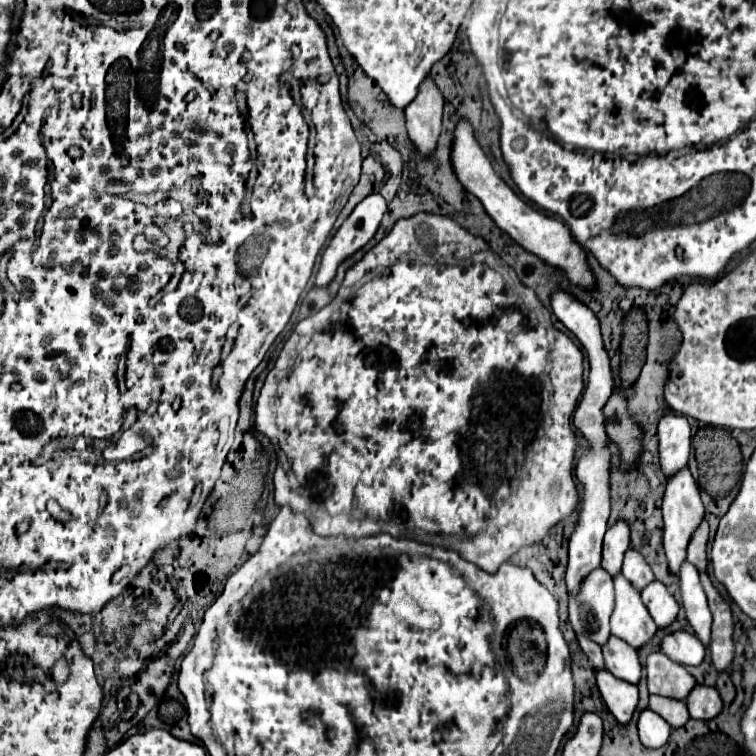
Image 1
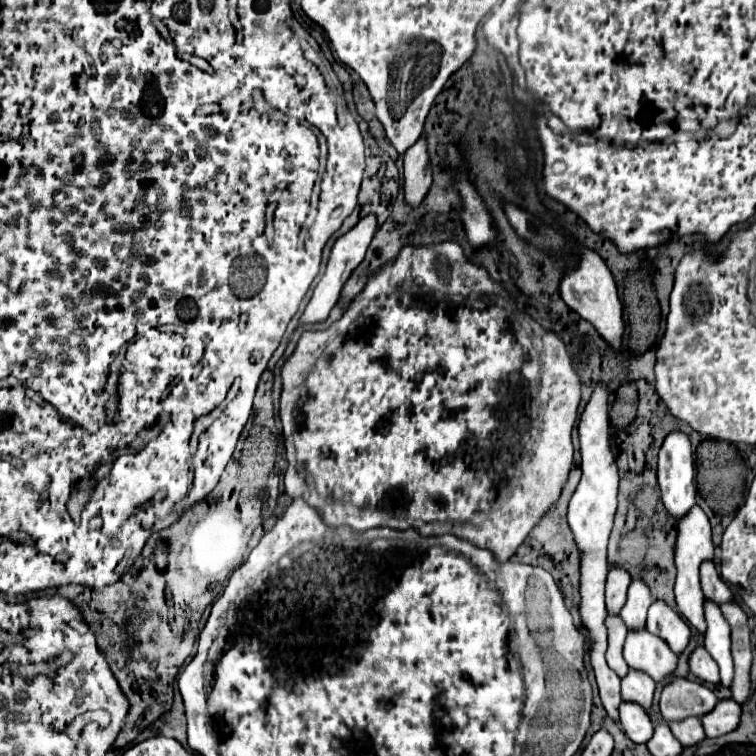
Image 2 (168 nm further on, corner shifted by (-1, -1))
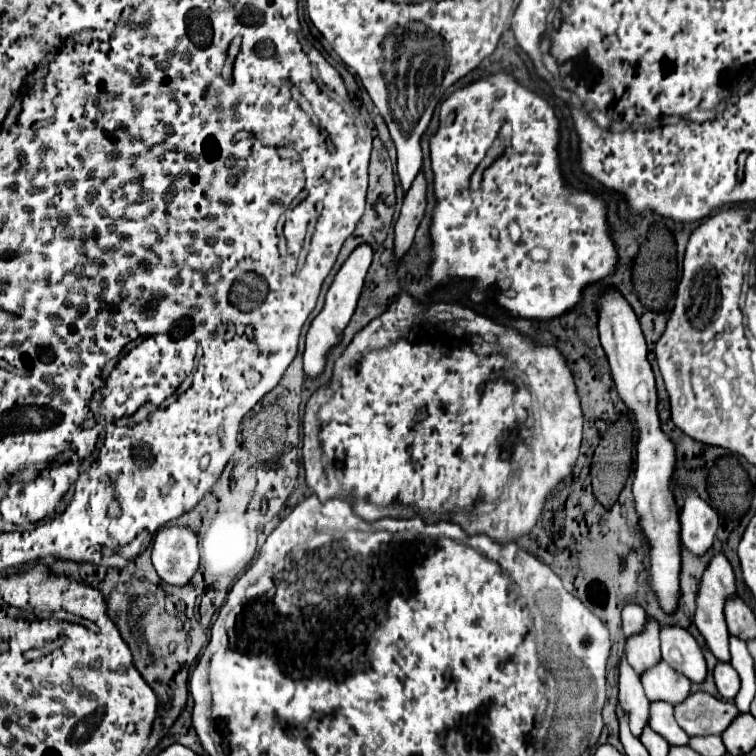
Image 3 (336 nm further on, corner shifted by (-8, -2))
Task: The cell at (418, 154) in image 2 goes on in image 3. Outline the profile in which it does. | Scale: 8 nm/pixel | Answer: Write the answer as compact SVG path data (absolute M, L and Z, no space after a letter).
M420 172L404 198L400 216L394 226L394 258L396 260L404 258L404 254L410 250L416 228L424 216L424 210L426 210L426 180L424 180L424 174Z

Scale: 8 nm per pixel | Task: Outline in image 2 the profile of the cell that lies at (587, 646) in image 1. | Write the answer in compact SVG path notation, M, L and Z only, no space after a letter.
M597 383L589 403L585 405L585 411L579 417L579 443L581 443L581 481L577 485L577 491L573 493L569 501L569 513L567 521L575 537L575 545L579 549L579 615L583 621L583 627L589 635L589 657L591 667L597 677L599 695L603 701L603 707L607 709L609 717L619 721L617 707L621 703L621 691L619 691L619 677L609 669L605 661L605 649L607 649L607 631L605 631L605 577L609 571L607 561L607 539L613 527L613 515L617 509L617 485L619 485L619 469L617 461L611 449L611 421L609 421L609 389L605 383Z

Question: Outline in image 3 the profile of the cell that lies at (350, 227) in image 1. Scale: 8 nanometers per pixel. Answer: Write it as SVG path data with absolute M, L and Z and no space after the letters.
M362 244L358 246L350 258L342 264L340 272L336 274L328 294L326 294L326 302L324 302L324 308L322 312L312 320L312 326L306 334L306 350L304 350L304 374L308 378L316 378L324 372L326 368L326 358L328 358L328 352L340 344L342 340L342 332L344 328L348 326L354 310L356 310L356 302L360 298L360 292L362 292L362 286L364 286L364 276L368 272L368 266L372 262L372 248Z

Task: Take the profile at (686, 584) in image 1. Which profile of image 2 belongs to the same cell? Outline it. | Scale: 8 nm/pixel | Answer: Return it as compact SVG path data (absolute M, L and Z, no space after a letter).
M705 599L705 645L709 655L717 661L721 683L725 687L731 685L733 679L733 659L731 659L731 641L729 641L729 623L725 621L723 613L717 605Z

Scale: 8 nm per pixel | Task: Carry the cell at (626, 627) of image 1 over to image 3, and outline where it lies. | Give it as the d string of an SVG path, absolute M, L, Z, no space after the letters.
M660 662L658 666L646 670L642 676L642 686L650 702L662 700L672 706L678 706L688 698L688 694L692 694L692 682L672 670L666 662Z

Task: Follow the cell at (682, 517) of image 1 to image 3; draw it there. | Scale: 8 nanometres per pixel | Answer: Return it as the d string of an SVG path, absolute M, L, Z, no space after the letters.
M716 554L710 562L710 566L704 570L704 576L702 576L702 582L700 582L700 592L698 592L698 598L696 598L696 618L694 618L694 624L698 626L700 634L704 636L708 648L712 650L712 654L720 660L720 662L728 662L730 658L730 650L728 650L728 628L726 628L726 622L724 622L724 604L726 600L734 600L738 598L738 592L736 592L736 578L734 578L734 572L732 572L732 566L730 562L726 560L724 554Z

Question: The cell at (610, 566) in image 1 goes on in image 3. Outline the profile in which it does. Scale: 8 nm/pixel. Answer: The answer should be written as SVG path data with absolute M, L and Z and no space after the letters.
M628 604L622 610L622 628L626 638L630 638L632 634L640 634L640 630L644 630L644 622L646 622L646 612L642 606L638 604Z

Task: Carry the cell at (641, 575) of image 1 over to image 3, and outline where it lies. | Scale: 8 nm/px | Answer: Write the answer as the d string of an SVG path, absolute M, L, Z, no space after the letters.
M648 618L644 632L628 638L628 642L626 642L626 660L636 670L638 676L646 668L656 666L656 662L662 660L658 628L660 628L660 624L652 618Z

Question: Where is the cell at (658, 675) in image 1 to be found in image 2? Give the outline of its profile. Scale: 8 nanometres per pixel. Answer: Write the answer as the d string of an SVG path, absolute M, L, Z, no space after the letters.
M671 677L669 683L663 687L661 691L661 699L659 699L659 707L661 707L661 715L665 721L673 721L673 719L685 719L685 717L703 717L705 713L709 713L717 703L717 695L703 683L699 681L689 681L683 677Z

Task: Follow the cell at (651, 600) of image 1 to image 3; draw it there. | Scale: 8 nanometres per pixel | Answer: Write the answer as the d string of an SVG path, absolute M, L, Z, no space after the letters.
M664 626L660 630L662 640L662 658L680 674L684 674L694 684L702 684L706 680L706 660L702 656L700 646L680 626Z

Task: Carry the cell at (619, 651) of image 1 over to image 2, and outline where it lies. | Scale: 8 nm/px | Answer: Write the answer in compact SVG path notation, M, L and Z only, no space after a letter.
M629 669L625 679L621 679L621 695L623 695L623 699L639 703L645 709L651 707L653 691L655 691L655 681L647 673L641 673L639 669Z

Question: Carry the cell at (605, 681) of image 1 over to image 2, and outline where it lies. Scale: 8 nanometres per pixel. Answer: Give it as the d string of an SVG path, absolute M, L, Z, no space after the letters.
M621 701L619 705L619 723L625 735L633 743L647 743L653 735L653 723L641 705L633 705L629 701Z

